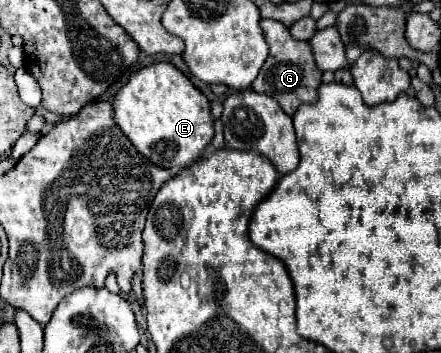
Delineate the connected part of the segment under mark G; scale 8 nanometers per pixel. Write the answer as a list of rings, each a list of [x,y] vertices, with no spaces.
[[[261,20],[261,28],[265,30],[265,38],[269,44],[269,58],[265,60],[259,76],[253,82],[253,90],[273,96],[285,114],[295,114],[301,104],[313,104],[317,100],[317,88],[321,86],[323,72],[317,68],[309,42],[295,40],[291,32],[277,20]]]

